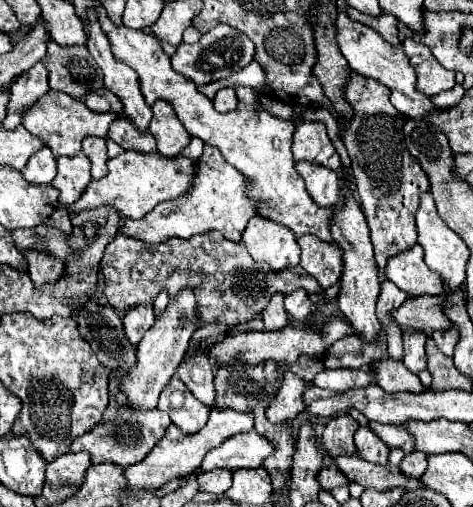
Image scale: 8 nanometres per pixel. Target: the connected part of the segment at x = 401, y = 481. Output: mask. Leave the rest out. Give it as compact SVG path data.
M358 455L352 457L326 457L328 463L336 463L338 469L354 483L360 483L362 487L372 487L372 489L394 489L394 487L404 487L404 489L418 489L420 483L418 479L406 479L398 467L392 465L374 465L364 459L358 459Z

